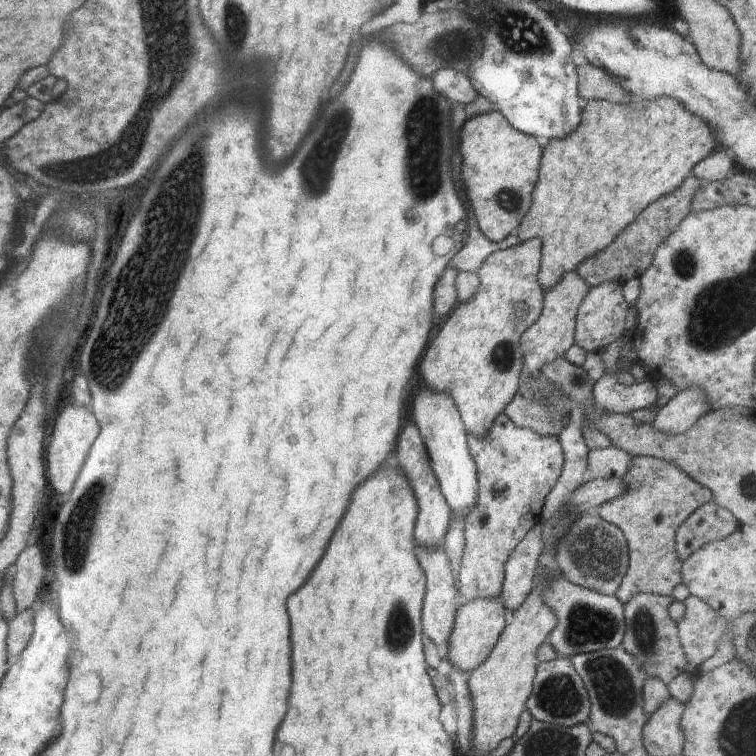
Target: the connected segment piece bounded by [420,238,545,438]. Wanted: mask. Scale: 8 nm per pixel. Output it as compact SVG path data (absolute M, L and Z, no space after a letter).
M532 238L512 248L490 254L476 273L481 283L478 292L472 299L464 300L456 306L454 314L442 324L438 336L430 342L420 362L420 372L428 390L450 394L467 435L474 438L484 438L488 434L492 424L518 392L523 372L521 337L540 318L543 310L545 292L537 282L539 267L542 264L541 245L540 238Z

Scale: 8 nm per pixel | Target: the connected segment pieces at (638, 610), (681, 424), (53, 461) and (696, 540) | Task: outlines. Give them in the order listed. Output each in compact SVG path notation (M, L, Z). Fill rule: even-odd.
M636 594L624 606L625 634L621 647L628 652L646 672L646 676L656 676L668 684L676 678L678 673L686 668L686 656L680 645L677 623L669 614L670 602L673 598L658 596L658 594Z
M686 388L660 409L651 426L658 432L676 436L689 430L707 412L709 408L706 394L700 388Z
M71 401L56 418L56 426L54 432L50 436L50 444L46 450L46 466L48 466L48 480L50 480L51 489L57 494L71 493L76 485L77 479L80 477L82 464L88 450L94 442L94 438L98 436L100 428L98 428L98 420L94 418L94 414L86 408Z
M710 500L692 512L675 534L678 560L684 562L696 550L736 532L740 524L728 510Z

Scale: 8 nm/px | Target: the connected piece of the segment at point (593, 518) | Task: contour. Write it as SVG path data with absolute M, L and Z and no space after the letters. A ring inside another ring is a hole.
M595 512L578 515L562 542L558 542L554 556L558 568L569 582L606 595L616 594L630 564L630 548L622 530Z

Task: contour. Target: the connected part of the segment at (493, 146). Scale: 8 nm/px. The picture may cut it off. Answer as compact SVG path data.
M499 112L470 118L460 130L462 184L466 200L474 208L478 228L491 242L498 243L516 232L532 206L532 192L538 182L542 147L535 137L515 130Z

